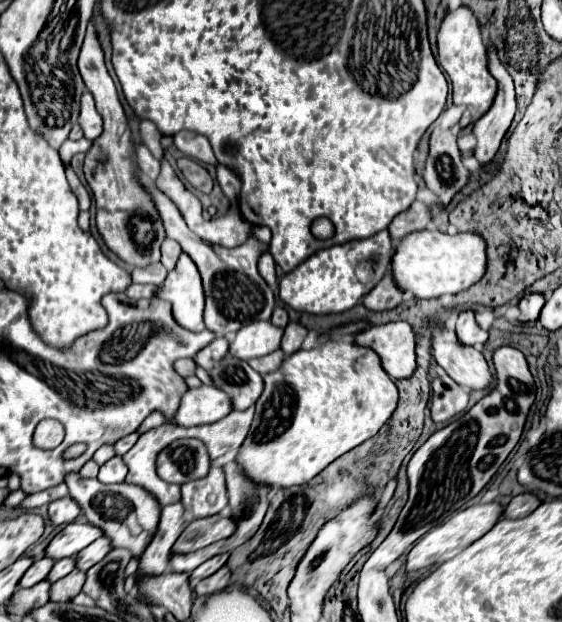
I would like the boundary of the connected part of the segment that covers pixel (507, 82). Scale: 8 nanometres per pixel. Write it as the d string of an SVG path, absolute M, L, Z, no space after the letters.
M489 43L487 51L489 51L487 67L489 67L491 75L497 79L497 95L495 95L495 101L493 101L491 109L487 111L487 115L481 117L473 127L473 133L477 137L475 157L481 165L489 163L495 157L495 153L501 145L501 139L507 133L509 125L513 123L513 117L517 111L513 77L509 75L505 65L497 59L495 45Z

